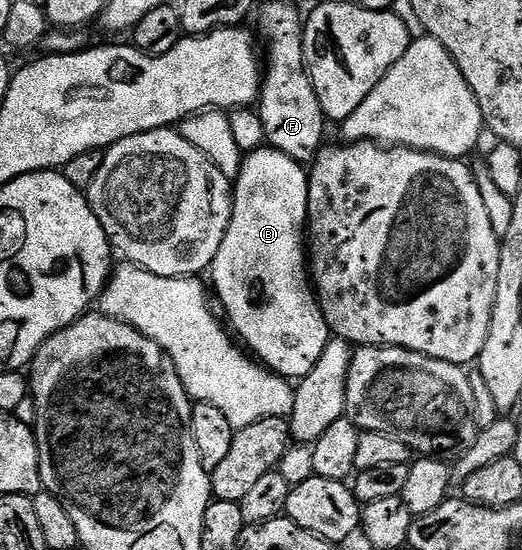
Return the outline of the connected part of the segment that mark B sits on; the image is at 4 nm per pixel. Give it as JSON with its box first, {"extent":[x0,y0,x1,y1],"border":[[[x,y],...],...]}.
{"extent":[210,147,330,379],"border":[[[271,147],[256,149],[247,154],[240,164],[239,175],[234,179],[232,218],[228,224],[228,234],[222,239],[222,247],[218,247],[218,255],[212,260],[210,270],[212,281],[216,284],[216,293],[228,312],[227,324],[234,333],[236,328],[235,336],[271,372],[278,373],[285,379],[305,377],[314,363],[322,359],[322,351],[330,339],[324,312],[320,310],[320,302],[310,280],[310,261],[306,256],[308,174],[309,170],[301,162],[290,159],[290,155],[282,155],[282,151]]]}

